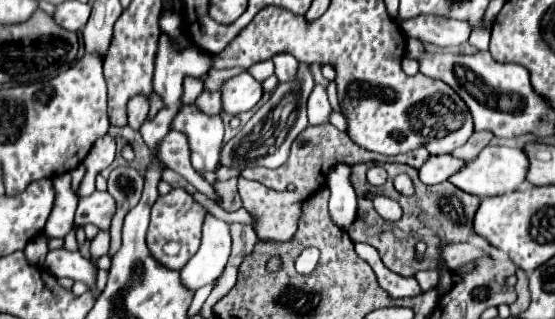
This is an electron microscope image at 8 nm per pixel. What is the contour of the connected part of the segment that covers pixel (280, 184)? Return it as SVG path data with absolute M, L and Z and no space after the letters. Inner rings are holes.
M320 125L320 127L308 127L306 131L302 131L296 139L296 143L292 143L292 151L290 151L290 157L288 161L278 167L278 169L264 169L264 167L248 167L240 173L240 177L246 177L246 179L254 179L266 187L272 187L276 191L284 191L288 183L294 183L296 187L302 187L304 183L308 183L308 187L324 187L326 185L326 177L328 177L328 171L330 167L334 167L336 163L388 163L388 161L394 161L394 163L406 163L406 165L412 165L416 169L420 169L426 161L428 161L430 153L420 147L416 151L410 151L410 153L404 153L404 155L396 155L396 157L384 157L384 155L376 155L372 151L364 151L362 147L356 147L356 143L352 143L352 139L338 131L334 125Z

